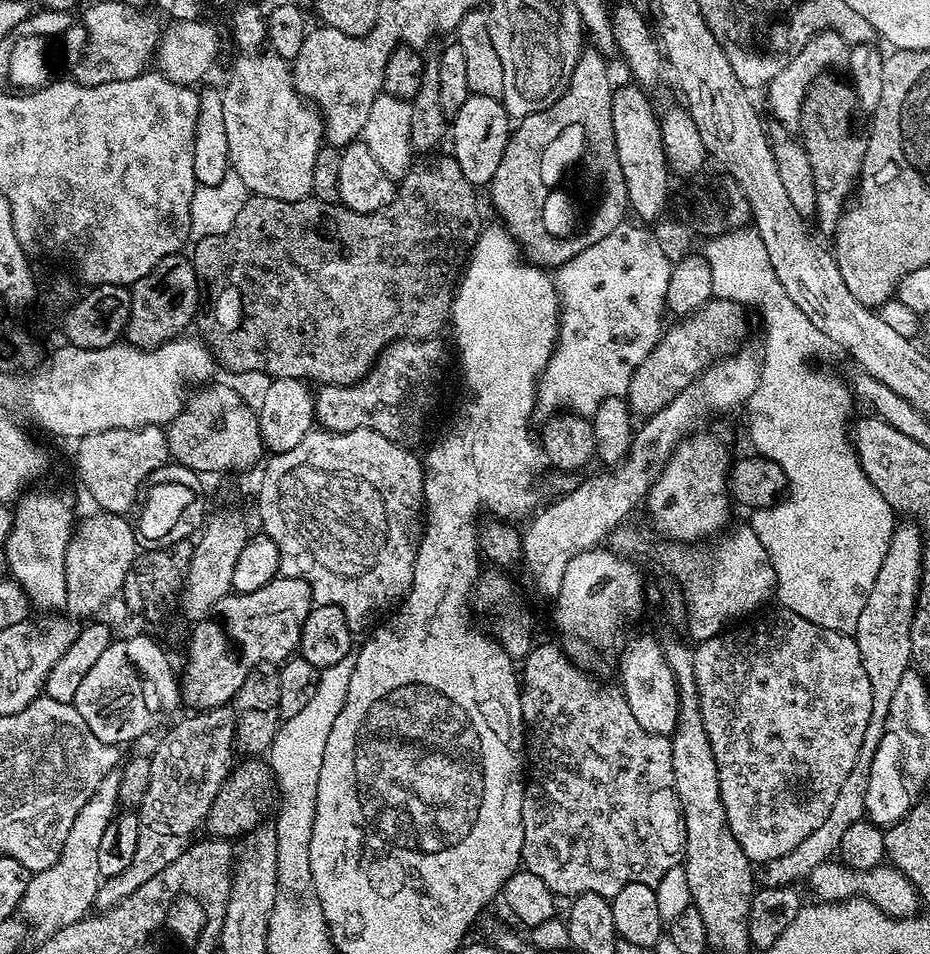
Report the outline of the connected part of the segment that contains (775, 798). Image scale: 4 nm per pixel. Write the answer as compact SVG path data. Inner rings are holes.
M775 611L769 616L762 617L761 620L749 619L739 626L729 627L709 640L697 643L693 654L694 676L697 679L702 721L706 726L706 735L717 763L721 800L729 828L749 859L760 866L767 864L769 860L790 854L800 842L810 838L810 834L814 834L814 830L818 830L818 826L822 826L826 818L830 818L830 810L834 810L838 790L842 790L842 782L846 782L846 774L850 774L850 770L854 770L854 762L858 762L858 754L862 750L862 738L866 738L866 726L870 726L872 713L870 678L866 678L866 670L862 666L862 654L855 639L842 632L820 628L814 622L802 618L802 614Z

